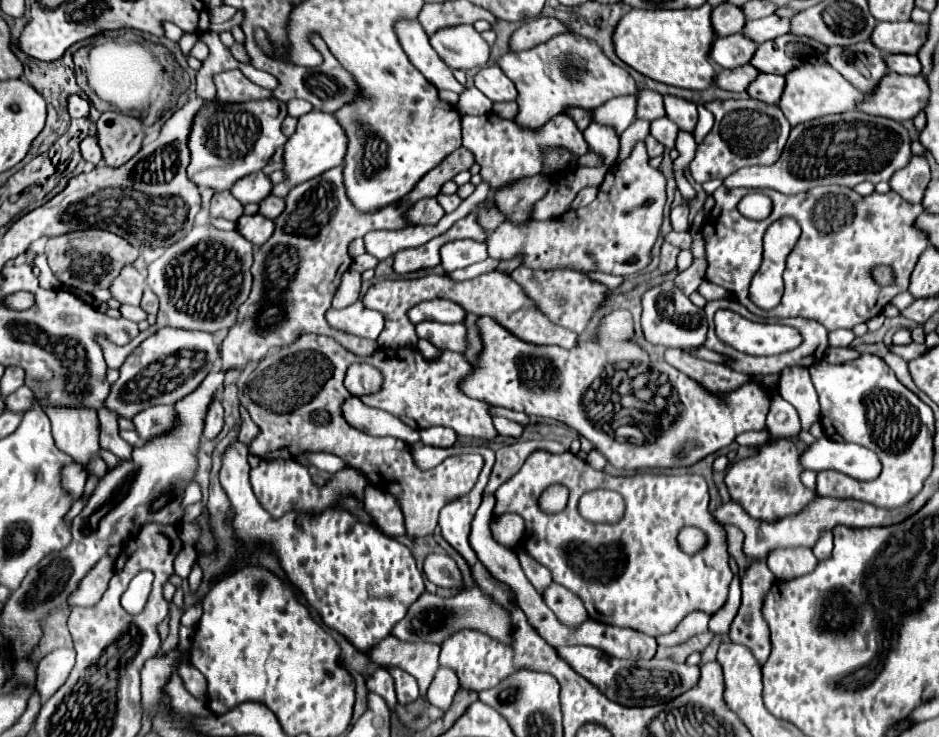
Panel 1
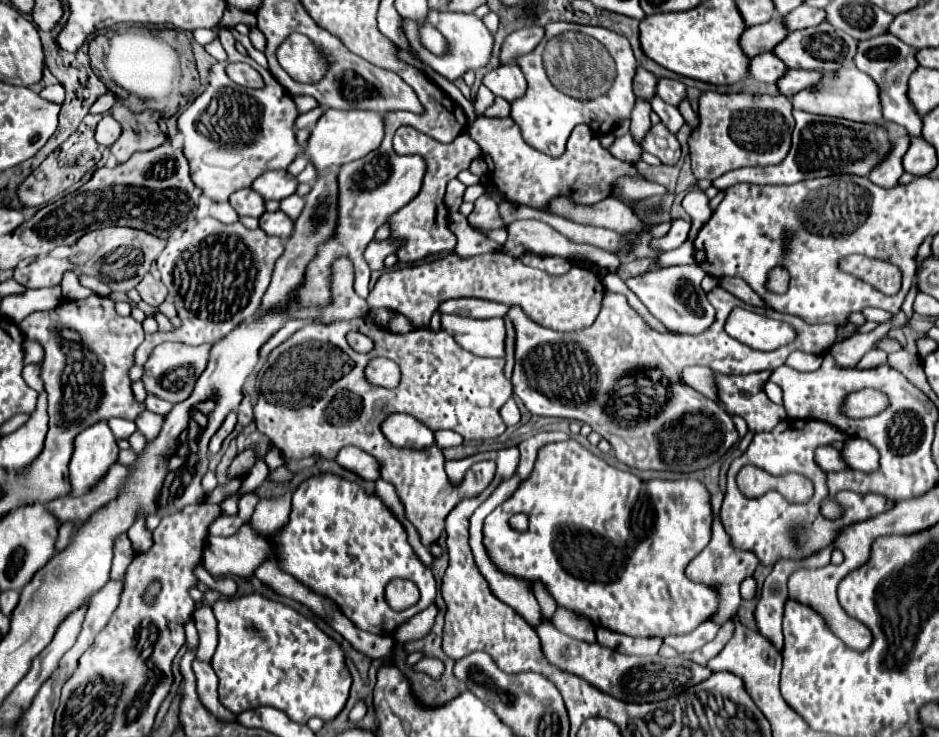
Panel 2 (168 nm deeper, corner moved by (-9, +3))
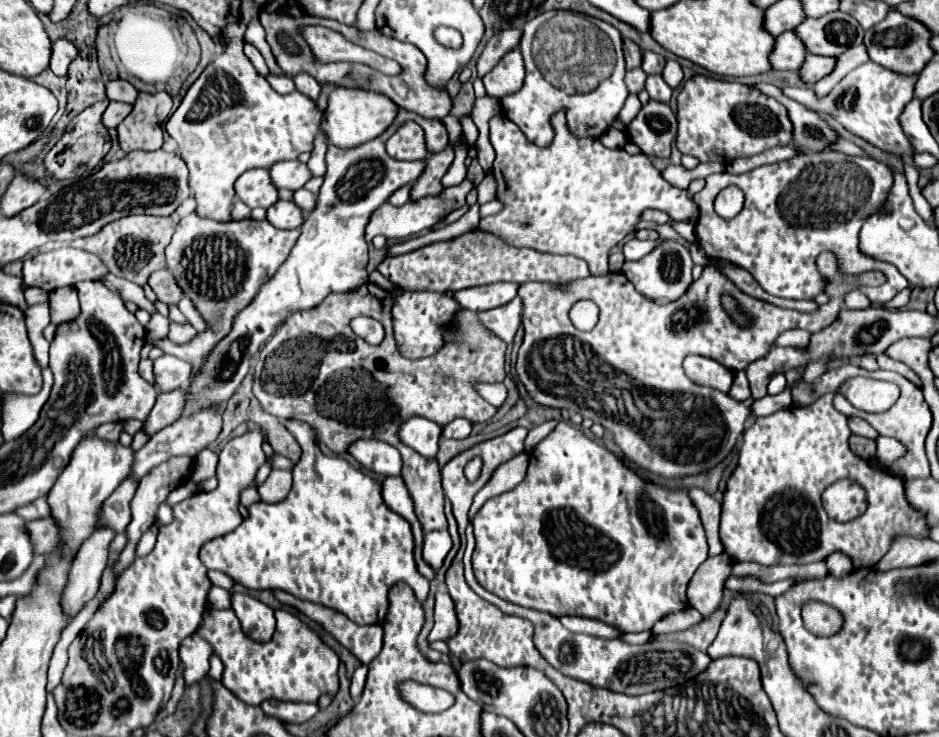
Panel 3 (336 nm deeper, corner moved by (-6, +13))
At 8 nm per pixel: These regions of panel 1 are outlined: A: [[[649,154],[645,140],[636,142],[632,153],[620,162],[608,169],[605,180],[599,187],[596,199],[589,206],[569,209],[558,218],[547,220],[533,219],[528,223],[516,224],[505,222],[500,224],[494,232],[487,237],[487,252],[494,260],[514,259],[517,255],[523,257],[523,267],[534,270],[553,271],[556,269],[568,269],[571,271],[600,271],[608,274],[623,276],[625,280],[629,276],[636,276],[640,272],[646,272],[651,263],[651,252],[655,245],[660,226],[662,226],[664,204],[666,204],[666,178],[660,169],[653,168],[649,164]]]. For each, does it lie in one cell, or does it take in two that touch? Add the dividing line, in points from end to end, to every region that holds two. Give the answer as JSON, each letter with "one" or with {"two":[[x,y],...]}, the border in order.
{"A":"one"}

